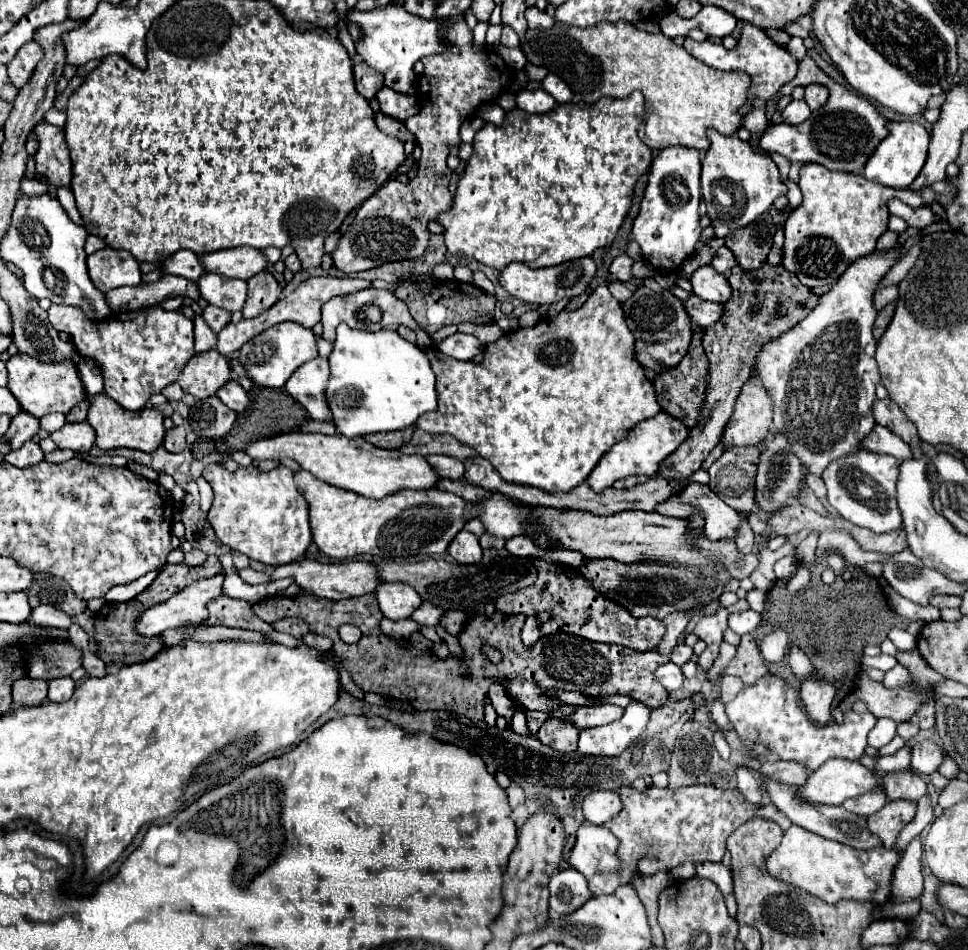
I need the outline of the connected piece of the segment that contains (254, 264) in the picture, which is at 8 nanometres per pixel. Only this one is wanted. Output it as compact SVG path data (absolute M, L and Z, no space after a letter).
M224 249L218 253L200 255L200 261L212 273L242 281L248 281L268 265L268 259L260 249Z

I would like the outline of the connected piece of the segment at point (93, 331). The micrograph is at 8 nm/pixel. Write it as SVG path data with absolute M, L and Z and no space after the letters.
M52 305L50 319L56 331L70 335L80 355L102 367L104 393L128 411L140 411L150 395L176 383L178 373L194 355L194 323L180 309L166 311L160 305L150 305L148 309L118 313L98 323L72 305Z

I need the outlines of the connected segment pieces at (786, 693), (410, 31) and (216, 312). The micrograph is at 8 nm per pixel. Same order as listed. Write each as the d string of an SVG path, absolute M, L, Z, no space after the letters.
M768 675L738 693L736 699L726 703L726 713L744 743L758 741L768 749L768 753L778 755L780 759L800 761L812 771L816 771L828 759L860 759L860 755L868 747L866 737L876 725L876 717L868 711L846 713L842 725L816 725L802 709L798 693L782 677L776 675Z
M386 5L374 11L356 11L352 9L348 13L348 17L360 25L364 37L362 41L356 45L358 55L362 57L364 63L368 63L370 67L374 67L378 73L384 75L384 85L404 93L404 95L416 95L416 75L414 75L414 63L420 61L426 55L436 55L436 53L444 53L444 51L452 51L456 53L456 45L452 45L446 39L448 33L448 21L446 19L424 19L418 15L408 13L402 5Z
M208 305L204 309L204 321L212 327L214 333L220 333L228 323L230 323L230 317L232 313L228 313L226 309L220 309L220 307L214 307L214 305Z

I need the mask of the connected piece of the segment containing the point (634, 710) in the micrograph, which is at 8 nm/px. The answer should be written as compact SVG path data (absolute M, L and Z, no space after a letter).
M630 701L624 715L608 725L582 729L578 739L578 753L598 755L598 757L616 757L620 755L638 735L646 729L650 719L648 705L640 701Z

